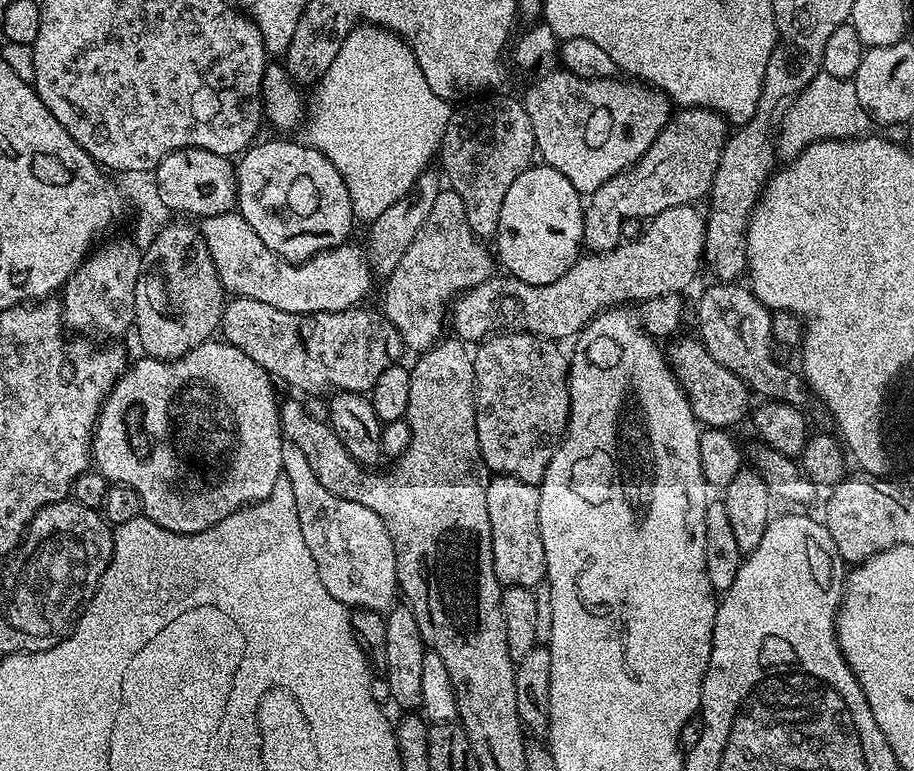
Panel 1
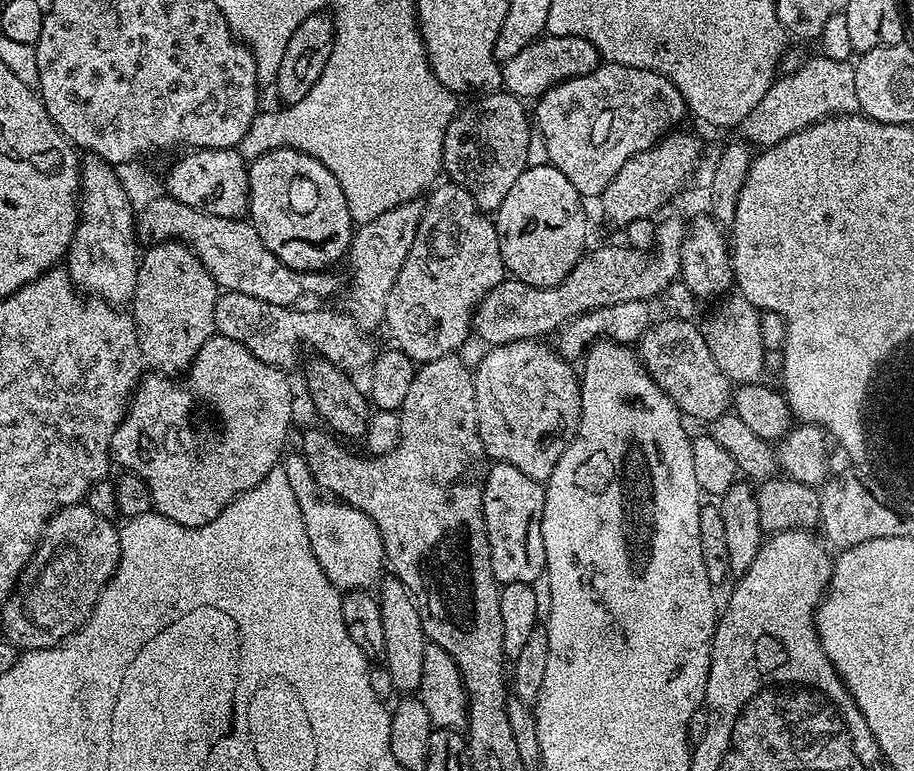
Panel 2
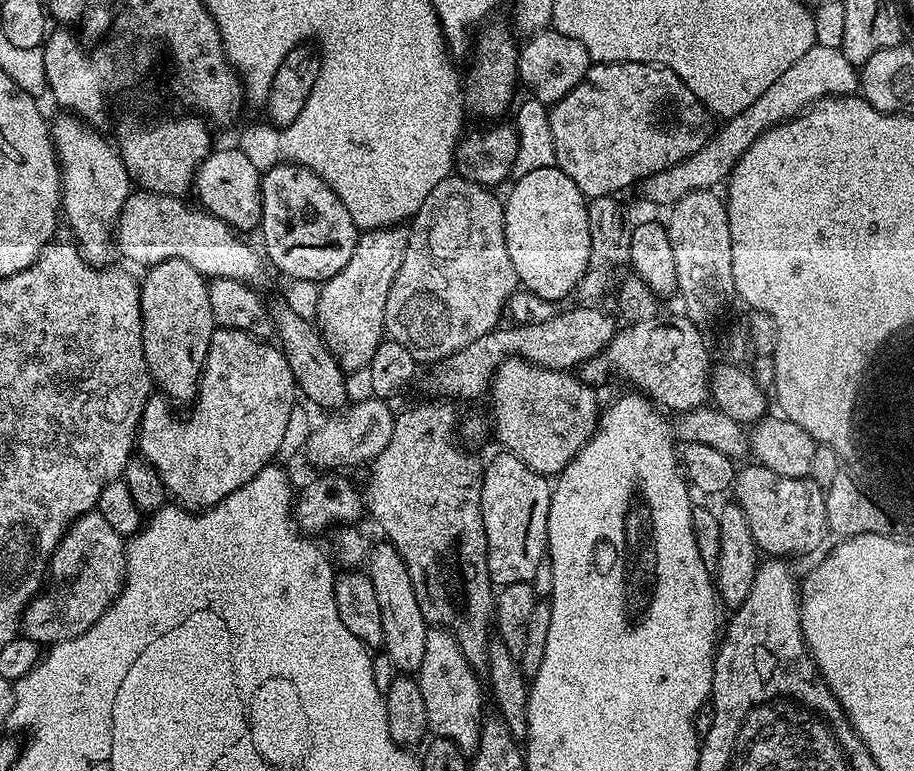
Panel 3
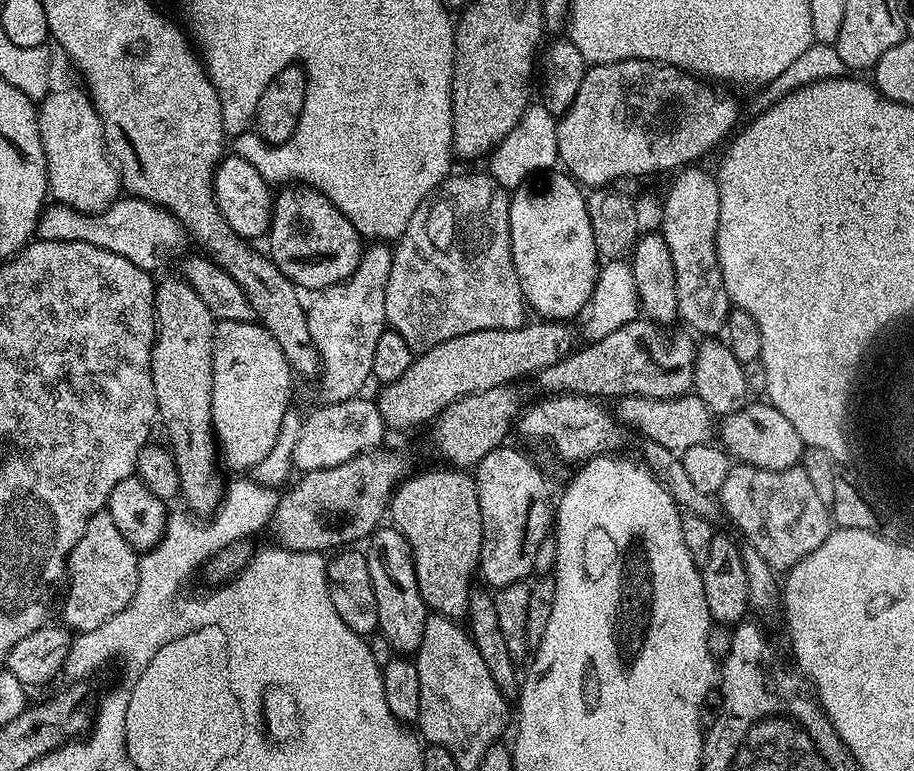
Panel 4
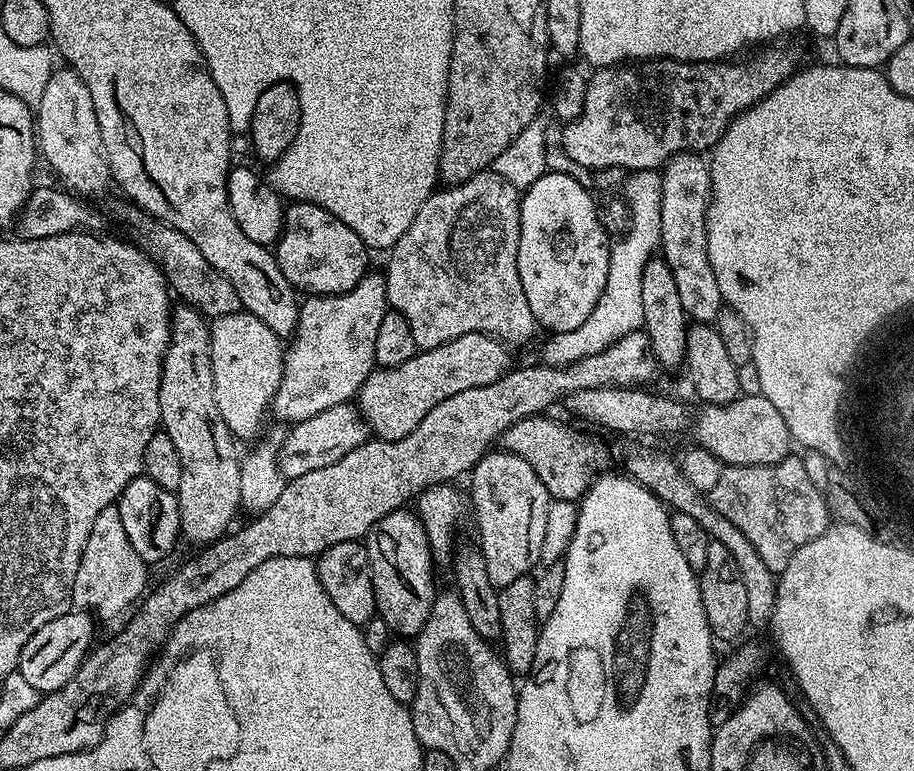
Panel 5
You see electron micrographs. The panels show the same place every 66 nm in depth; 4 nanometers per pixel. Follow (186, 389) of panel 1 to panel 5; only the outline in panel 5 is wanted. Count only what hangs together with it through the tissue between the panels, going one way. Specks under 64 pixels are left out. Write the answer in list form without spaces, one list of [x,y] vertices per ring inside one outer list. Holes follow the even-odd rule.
[[[243,310],[215,317],[211,321],[210,331],[212,333],[210,362],[214,374],[214,398],[218,402],[218,410],[226,426],[232,431],[233,437],[241,441],[242,439],[255,441],[265,431],[264,415],[266,417],[269,415],[272,399],[282,382],[285,349],[282,347],[281,337],[276,336],[274,330],[270,330],[266,322],[262,322],[262,318],[254,318],[254,314]]]

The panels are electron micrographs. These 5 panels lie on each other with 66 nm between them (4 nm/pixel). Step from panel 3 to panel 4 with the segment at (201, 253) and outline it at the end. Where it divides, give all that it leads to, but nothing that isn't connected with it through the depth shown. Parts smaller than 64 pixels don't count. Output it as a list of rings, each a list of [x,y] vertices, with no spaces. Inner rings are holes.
[[[128,194],[115,200],[104,212],[79,212],[59,202],[49,203],[40,211],[40,220],[36,223],[36,236],[50,242],[77,240],[122,254],[134,266],[155,273],[163,260],[171,258],[175,252],[183,253],[186,231],[184,225],[172,213],[149,200]]]

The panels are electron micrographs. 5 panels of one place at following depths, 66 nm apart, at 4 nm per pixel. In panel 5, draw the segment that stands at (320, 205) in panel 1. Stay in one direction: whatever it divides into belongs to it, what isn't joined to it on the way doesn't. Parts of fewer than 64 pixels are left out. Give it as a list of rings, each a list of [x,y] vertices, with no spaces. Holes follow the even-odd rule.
[[[292,202],[284,209],[284,228],[274,245],[274,255],[282,274],[293,288],[304,294],[336,296],[339,292],[349,292],[369,271],[370,250],[330,210],[322,210],[317,204]]]

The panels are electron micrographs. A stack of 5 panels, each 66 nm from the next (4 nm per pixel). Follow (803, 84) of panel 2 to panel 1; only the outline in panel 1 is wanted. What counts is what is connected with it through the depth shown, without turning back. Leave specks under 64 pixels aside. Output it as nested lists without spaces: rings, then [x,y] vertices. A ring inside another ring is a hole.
[[[823,70],[796,95],[787,108],[788,113],[781,124],[779,121],[778,135],[775,137],[779,159],[784,162],[790,162],[799,152],[806,150],[806,146],[819,140],[847,140],[869,131],[870,117],[862,102],[858,102],[855,83],[836,78]]]

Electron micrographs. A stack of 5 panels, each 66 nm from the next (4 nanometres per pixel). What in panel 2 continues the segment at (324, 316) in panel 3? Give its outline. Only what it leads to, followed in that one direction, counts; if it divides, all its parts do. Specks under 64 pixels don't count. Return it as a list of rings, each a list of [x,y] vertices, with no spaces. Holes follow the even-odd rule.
[[[417,198],[404,202],[402,206],[394,206],[394,210],[386,210],[386,214],[378,214],[378,218],[359,225],[353,231],[346,257],[352,281],[348,284],[342,308],[361,328],[373,330],[384,324],[386,302],[390,298],[390,290],[394,290],[394,278],[398,278],[398,270],[402,270],[402,262],[406,262],[406,254],[410,254],[410,246],[414,246],[423,213],[424,200]]]

